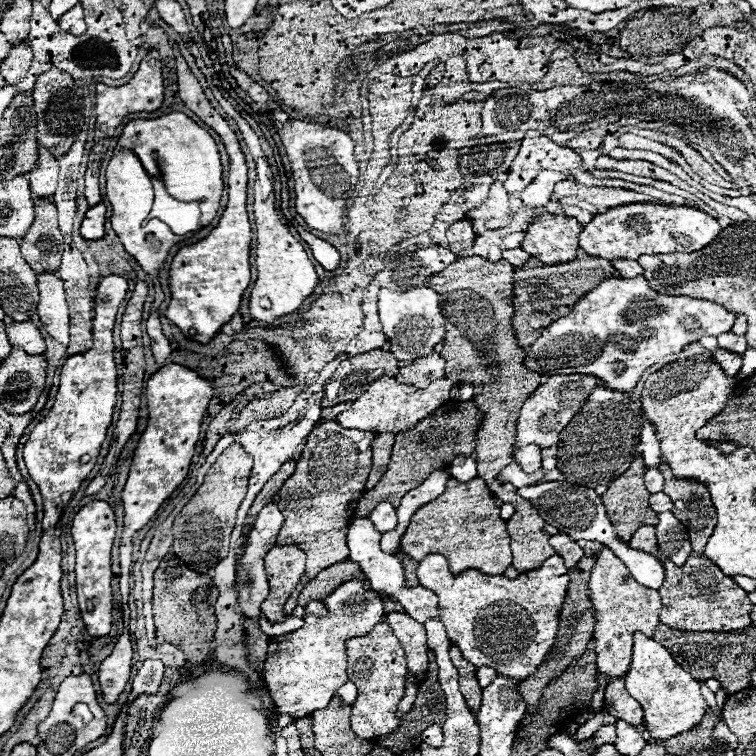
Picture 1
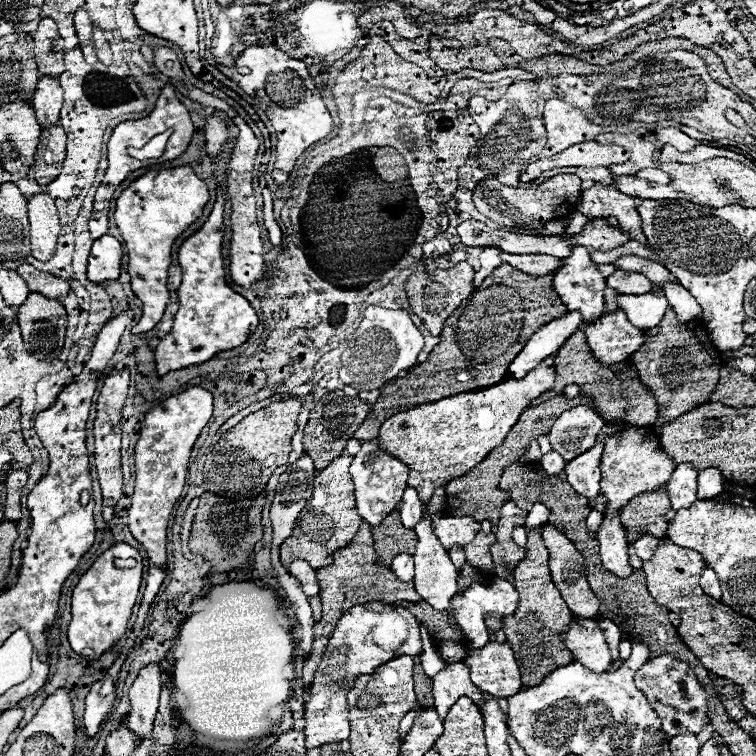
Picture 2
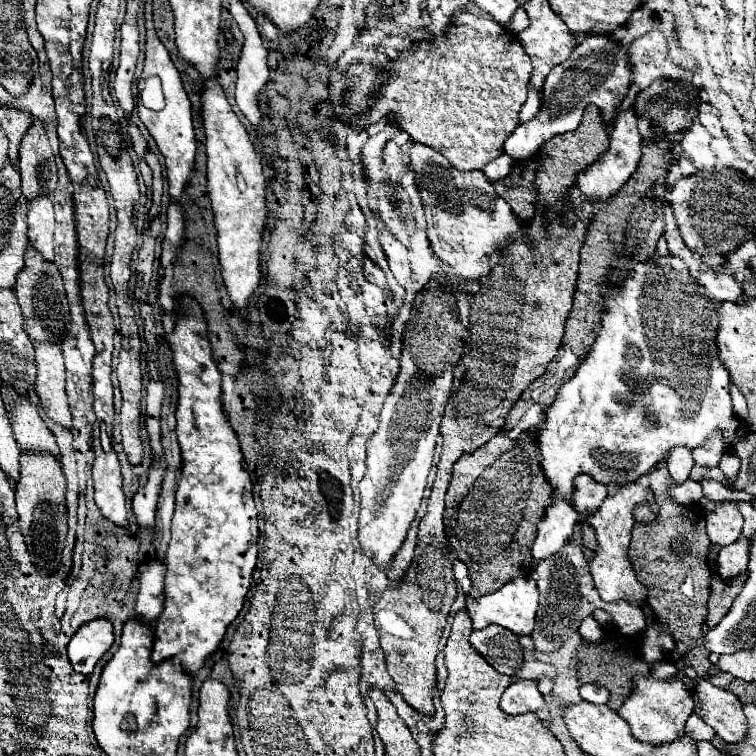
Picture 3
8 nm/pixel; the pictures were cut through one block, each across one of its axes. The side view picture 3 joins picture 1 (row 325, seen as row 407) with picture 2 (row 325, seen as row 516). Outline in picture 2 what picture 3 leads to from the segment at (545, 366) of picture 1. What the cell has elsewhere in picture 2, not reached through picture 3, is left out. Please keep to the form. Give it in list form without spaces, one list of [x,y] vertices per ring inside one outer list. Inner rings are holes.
[[[568,311],[562,318],[544,324],[538,332],[530,336],[522,352],[512,360],[508,368],[508,376],[514,380],[526,376],[526,372],[536,368],[544,358],[556,354],[558,348],[568,340],[568,336],[574,334],[582,323],[580,312]]]

